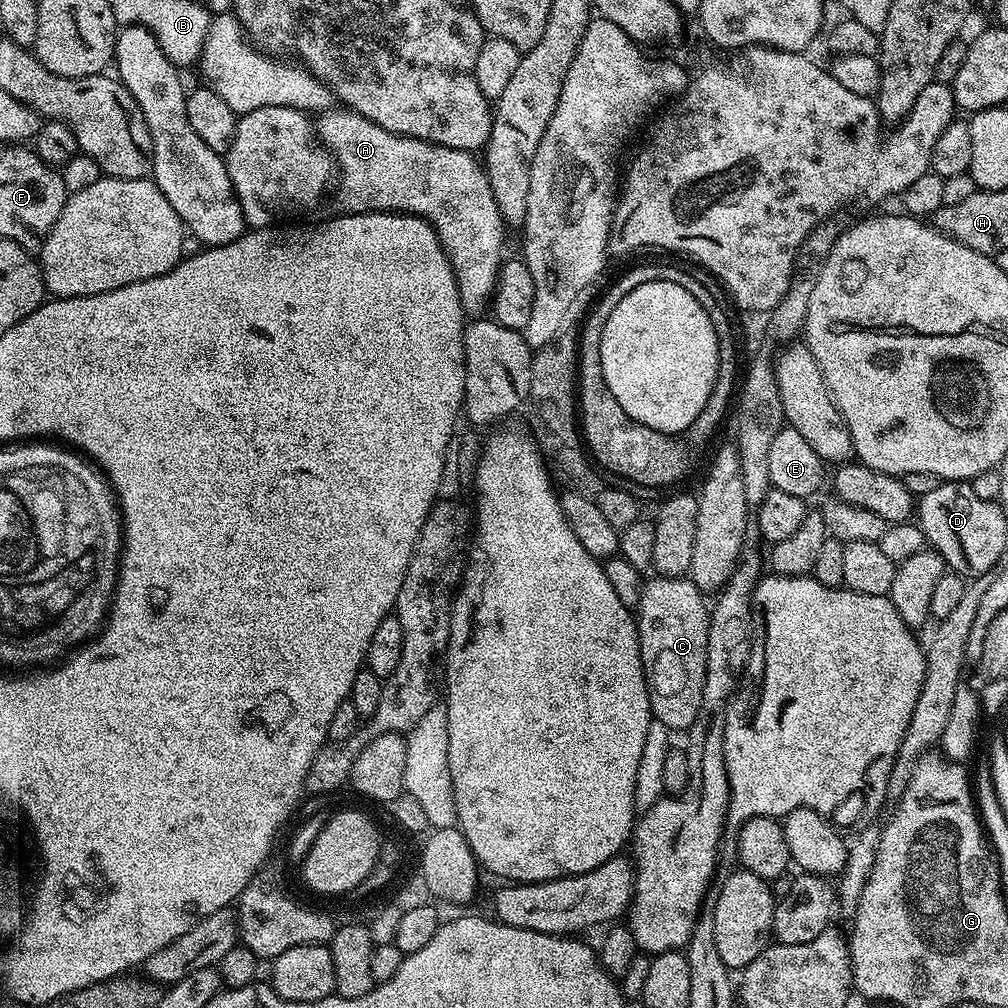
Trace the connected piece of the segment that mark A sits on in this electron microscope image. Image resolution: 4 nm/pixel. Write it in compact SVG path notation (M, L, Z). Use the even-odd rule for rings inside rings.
M336 106L325 111L318 120L320 143L332 153L338 169L341 209L353 212L399 212L410 216L423 216L435 228L442 242L444 252L452 264L456 275L456 285L460 287L460 301L465 313L476 318L489 307L492 292L496 289L496 279L500 265L505 259L504 231L506 225L501 220L485 165L471 152L457 148L447 148L441 144L428 144L413 136L399 136L396 132L378 126L362 114L345 106Z

